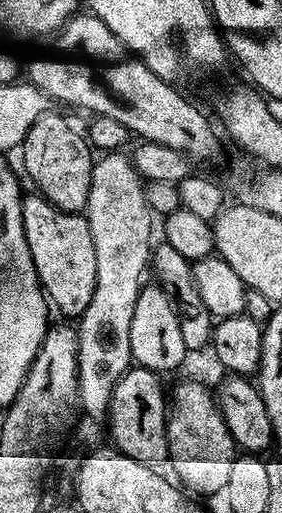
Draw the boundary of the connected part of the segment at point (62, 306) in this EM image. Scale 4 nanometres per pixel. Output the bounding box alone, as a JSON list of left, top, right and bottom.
[22,194,96,318]

